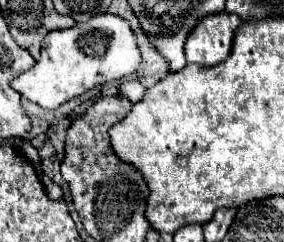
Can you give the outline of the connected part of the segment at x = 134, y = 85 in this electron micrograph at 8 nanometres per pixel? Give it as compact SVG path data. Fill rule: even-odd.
M126 81L119 86L119 90L121 90L121 94L125 96L125 98L129 98L129 100L133 100L133 104L137 104L139 100L143 100L143 96L145 96L145 88L140 86L138 81Z

